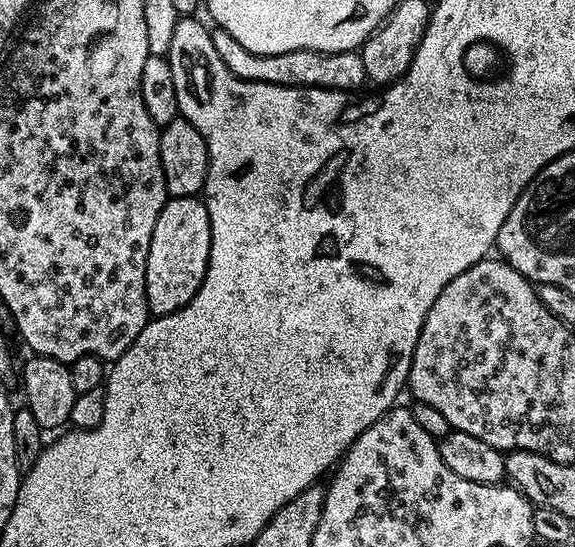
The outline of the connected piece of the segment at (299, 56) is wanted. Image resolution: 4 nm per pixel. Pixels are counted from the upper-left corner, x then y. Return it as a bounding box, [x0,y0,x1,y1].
[211,28,368,95]

